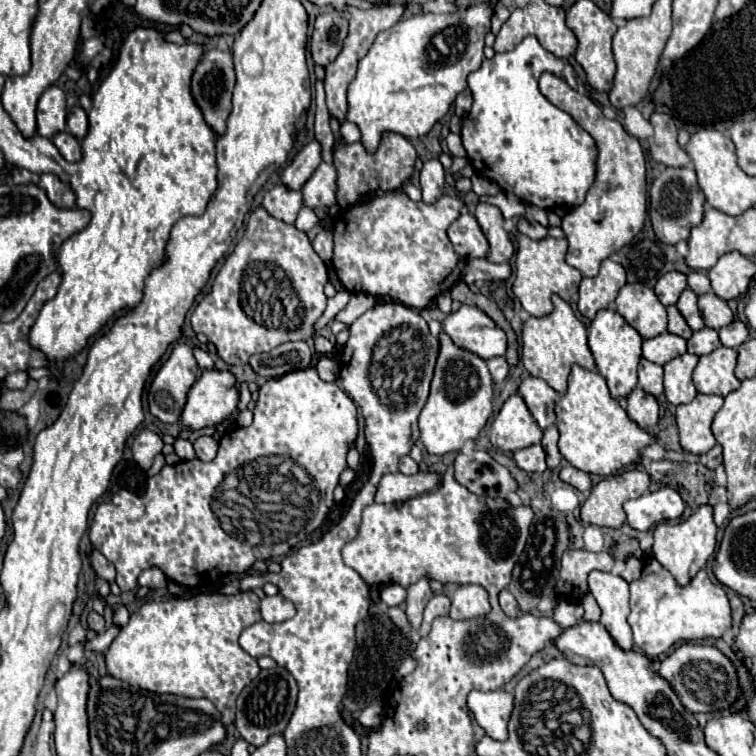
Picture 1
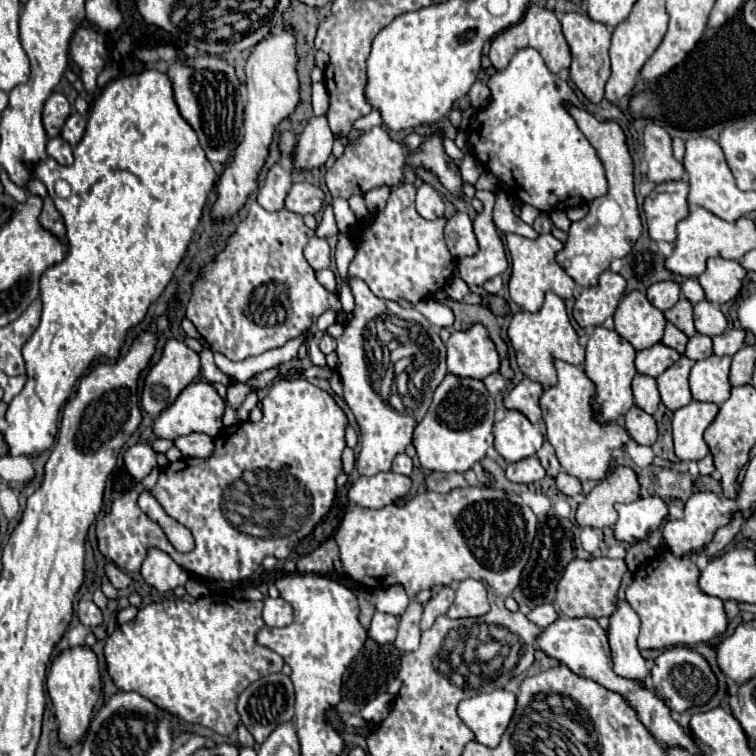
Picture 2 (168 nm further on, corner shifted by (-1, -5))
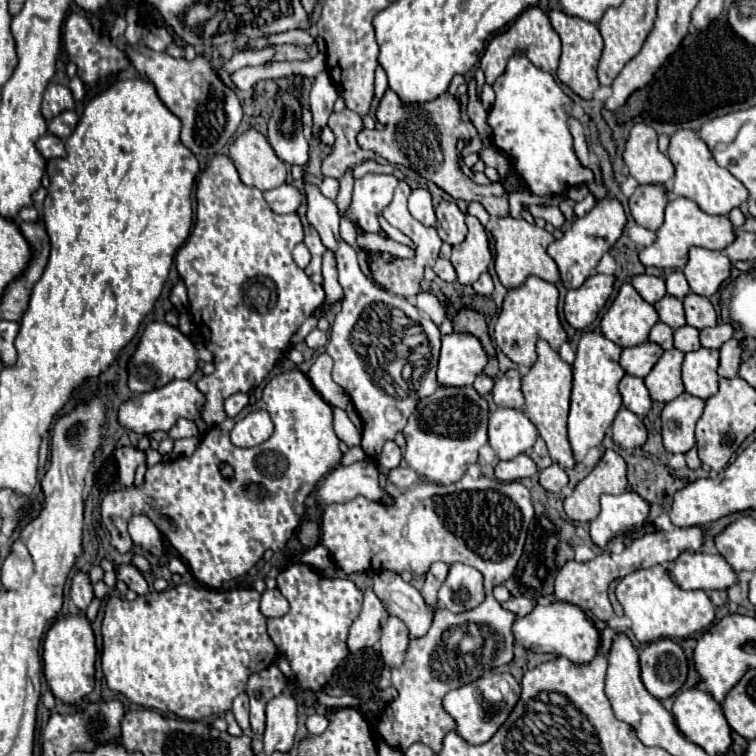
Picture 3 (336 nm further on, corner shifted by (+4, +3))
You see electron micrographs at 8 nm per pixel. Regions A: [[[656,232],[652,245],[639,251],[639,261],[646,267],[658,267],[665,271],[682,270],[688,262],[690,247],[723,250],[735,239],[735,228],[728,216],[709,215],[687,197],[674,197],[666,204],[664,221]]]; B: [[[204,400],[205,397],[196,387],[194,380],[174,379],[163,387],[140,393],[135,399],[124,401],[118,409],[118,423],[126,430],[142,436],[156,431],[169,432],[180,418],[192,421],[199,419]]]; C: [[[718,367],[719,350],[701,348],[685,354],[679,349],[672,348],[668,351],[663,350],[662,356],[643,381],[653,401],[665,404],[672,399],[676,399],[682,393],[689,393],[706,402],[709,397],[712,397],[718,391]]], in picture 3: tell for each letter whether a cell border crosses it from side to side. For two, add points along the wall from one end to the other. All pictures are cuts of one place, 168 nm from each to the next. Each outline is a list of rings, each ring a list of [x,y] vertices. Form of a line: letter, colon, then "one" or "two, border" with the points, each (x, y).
A: one
B: one
C: two, border (685, 354), (680, 368), (681, 383), (685, 392)

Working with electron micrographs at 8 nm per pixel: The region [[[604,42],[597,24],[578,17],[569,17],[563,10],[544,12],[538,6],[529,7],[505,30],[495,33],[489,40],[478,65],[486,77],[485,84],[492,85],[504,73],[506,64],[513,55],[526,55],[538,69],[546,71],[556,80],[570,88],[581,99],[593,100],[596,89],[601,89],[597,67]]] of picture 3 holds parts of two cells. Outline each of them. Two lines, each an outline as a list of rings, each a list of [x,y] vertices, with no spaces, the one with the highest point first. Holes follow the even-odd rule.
[[[538,6],[529,7],[529,9],[523,11],[505,30],[495,33],[493,38],[489,40],[481,60],[478,62],[486,77],[485,84],[494,84],[496,79],[504,73],[510,57],[518,54],[526,55],[535,67],[553,76],[558,70],[561,57],[561,40],[558,33],[552,28],[547,12],[544,12]]]
[[[549,10],[548,19],[552,28],[558,33],[561,40],[561,57],[558,70],[555,72],[556,80],[570,88],[581,99],[593,100],[592,95],[596,89],[601,89],[601,83],[597,76],[597,67],[602,55],[604,42],[597,24],[584,21],[578,17],[569,17],[563,10]]]

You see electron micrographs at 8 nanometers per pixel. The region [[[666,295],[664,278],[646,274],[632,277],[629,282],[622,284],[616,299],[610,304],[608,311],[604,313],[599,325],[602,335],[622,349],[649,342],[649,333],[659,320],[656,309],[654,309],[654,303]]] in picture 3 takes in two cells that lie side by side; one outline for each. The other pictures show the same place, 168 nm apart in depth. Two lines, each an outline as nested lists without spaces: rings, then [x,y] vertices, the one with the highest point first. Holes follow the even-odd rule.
[[[641,274],[632,277],[629,282],[636,289],[636,292],[640,294],[640,297],[652,306],[667,295],[664,278]]]
[[[625,282],[599,327],[606,339],[626,349],[649,342],[649,333],[658,320],[654,306],[644,301],[630,282]]]

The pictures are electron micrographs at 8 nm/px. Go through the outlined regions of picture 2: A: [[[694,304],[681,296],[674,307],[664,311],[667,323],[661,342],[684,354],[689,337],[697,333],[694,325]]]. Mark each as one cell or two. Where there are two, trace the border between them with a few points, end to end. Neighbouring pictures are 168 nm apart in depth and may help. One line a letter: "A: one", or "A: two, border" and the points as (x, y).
A: two, border (667, 322), (669, 321), (674, 324), (687, 338)

